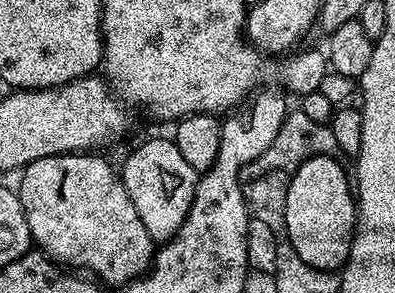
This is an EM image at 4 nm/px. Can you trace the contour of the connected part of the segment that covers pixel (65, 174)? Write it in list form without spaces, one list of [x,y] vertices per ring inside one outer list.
[[[69,153],[66,155],[51,155],[35,159],[19,172],[20,187],[18,194],[20,204],[26,213],[28,228],[32,234],[32,242],[43,251],[49,259],[74,269],[74,261],[86,261],[88,251],[98,251],[98,241],[106,241],[106,233],[110,225],[114,225],[114,217],[132,213],[134,201],[130,201],[130,193],[126,193],[123,178],[112,172],[112,167],[104,159],[99,159],[96,153]]]

